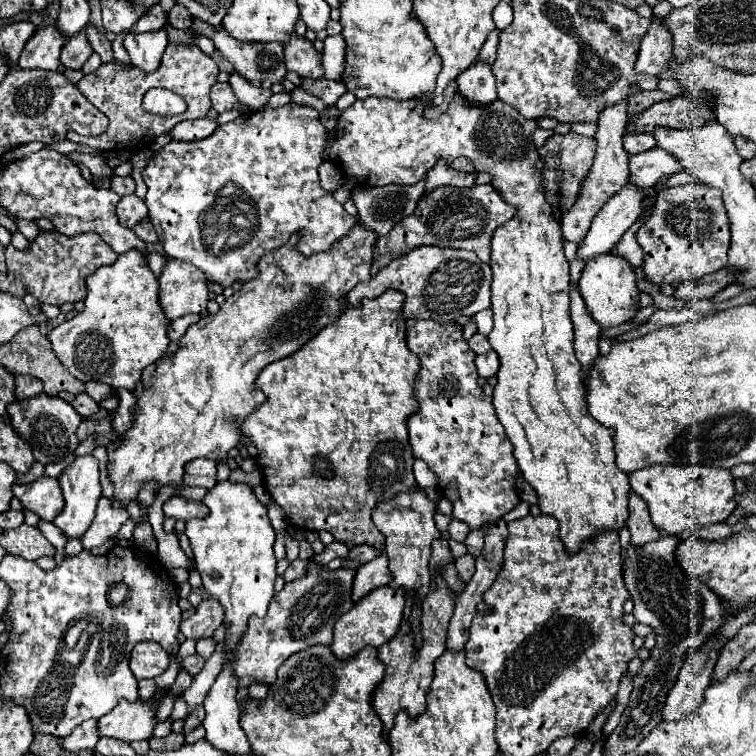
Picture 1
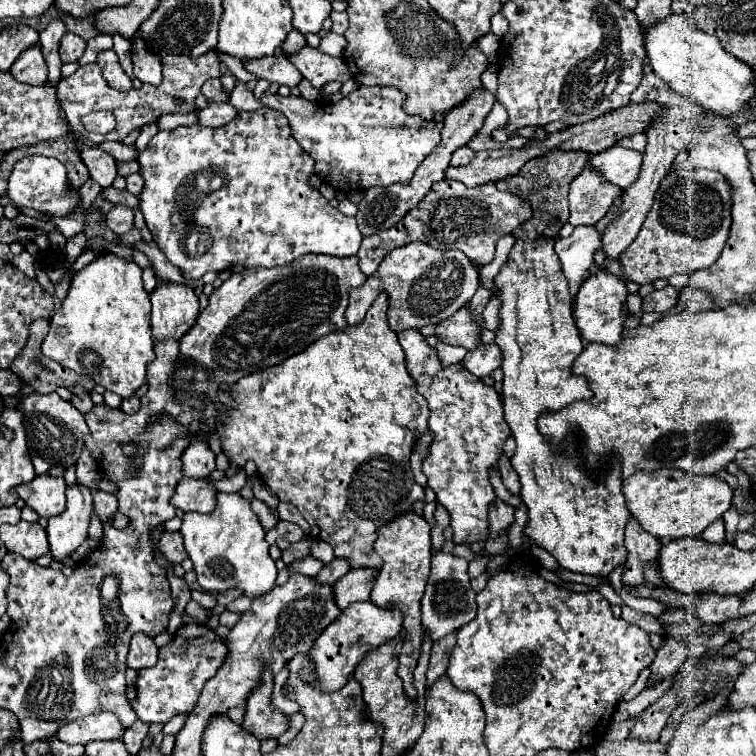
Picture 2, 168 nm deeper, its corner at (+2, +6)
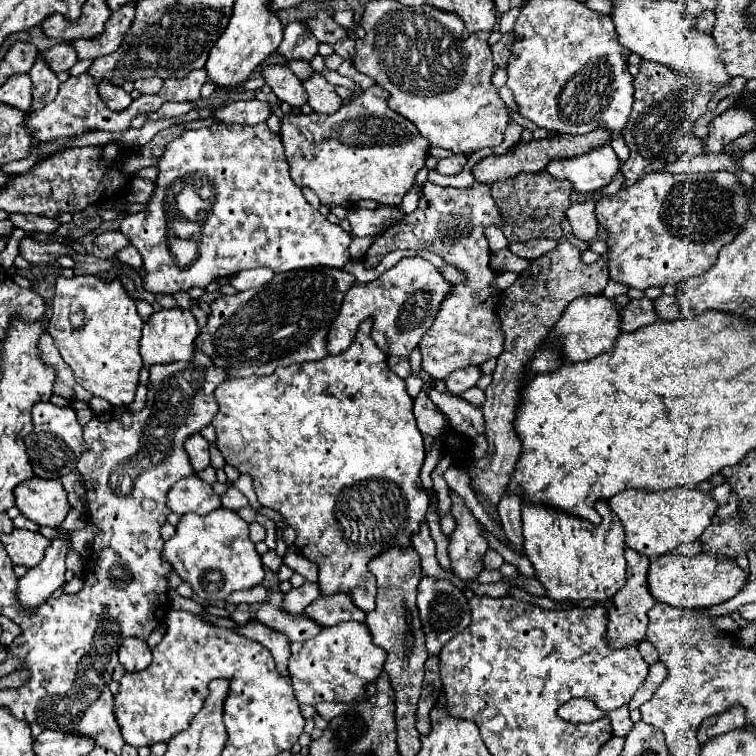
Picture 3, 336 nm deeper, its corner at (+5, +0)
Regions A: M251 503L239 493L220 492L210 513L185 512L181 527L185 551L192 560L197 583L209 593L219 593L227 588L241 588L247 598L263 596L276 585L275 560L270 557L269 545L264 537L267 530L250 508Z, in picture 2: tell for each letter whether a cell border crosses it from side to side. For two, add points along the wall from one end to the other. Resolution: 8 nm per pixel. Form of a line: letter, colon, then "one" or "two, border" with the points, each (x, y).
A: one

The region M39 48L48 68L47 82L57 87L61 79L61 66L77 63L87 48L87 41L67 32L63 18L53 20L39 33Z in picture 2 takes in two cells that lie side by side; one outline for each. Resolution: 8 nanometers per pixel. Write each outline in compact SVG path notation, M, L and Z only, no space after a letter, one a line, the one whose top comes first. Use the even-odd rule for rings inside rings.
M63 18L53 20L43 31L39 33L39 48L45 60L45 67L48 68L47 82L52 87L57 87L61 79L61 66L59 47L63 36L67 33Z
M67 32L61 39L59 47L59 57L63 64L77 63L87 48L87 41L73 34Z

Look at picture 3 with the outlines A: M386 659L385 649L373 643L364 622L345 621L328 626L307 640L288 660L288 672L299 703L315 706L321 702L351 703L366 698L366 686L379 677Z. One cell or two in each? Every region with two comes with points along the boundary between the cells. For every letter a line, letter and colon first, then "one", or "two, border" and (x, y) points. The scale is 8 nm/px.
A: one

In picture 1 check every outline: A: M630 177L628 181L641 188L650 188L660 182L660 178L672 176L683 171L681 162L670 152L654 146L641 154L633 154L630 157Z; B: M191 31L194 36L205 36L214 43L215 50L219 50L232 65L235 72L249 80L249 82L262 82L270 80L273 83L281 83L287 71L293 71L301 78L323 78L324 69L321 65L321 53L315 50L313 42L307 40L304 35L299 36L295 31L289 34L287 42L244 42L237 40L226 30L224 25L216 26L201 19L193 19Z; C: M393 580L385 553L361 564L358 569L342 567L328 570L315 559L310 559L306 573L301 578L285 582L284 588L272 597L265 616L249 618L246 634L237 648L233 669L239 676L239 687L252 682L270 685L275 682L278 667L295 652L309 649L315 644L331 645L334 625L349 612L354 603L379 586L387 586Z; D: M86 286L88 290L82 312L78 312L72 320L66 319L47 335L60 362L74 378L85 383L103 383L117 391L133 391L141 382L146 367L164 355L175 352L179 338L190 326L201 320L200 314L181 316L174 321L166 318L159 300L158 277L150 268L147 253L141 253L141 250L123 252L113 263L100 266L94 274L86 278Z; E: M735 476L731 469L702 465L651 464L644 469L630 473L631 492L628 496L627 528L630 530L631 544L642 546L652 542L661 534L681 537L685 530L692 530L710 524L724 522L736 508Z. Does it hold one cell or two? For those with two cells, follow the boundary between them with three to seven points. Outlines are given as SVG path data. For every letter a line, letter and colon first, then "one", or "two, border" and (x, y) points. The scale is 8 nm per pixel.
A: one
B: two, border (283, 43), (282, 55), (287, 70)
C: two, border (356, 569), (351, 590), (354, 602)
D: two, border (171, 321), (170, 328), (167, 331), (170, 340), (166, 350), (167, 353)
E: two, border (631, 491), (635, 492), (645, 502), (650, 521), (662, 533)

